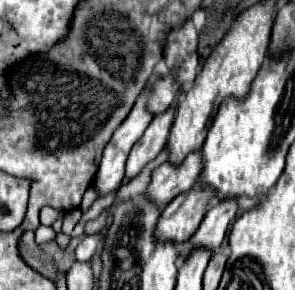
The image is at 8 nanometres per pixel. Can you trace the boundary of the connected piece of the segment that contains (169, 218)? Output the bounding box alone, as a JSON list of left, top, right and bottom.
[155,188,213,244]

